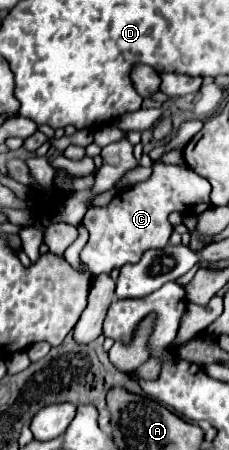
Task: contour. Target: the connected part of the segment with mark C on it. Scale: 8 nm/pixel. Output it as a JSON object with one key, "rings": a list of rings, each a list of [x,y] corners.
{"rings":[[[154,164],[152,176],[118,192],[104,208],[88,210],[82,224],[90,232],[90,240],[80,252],[80,260],[92,270],[94,276],[120,270],[124,264],[134,264],[146,250],[164,248],[170,238],[168,214],[172,210],[208,210],[210,208],[210,184],[186,164],[164,166]]]}

